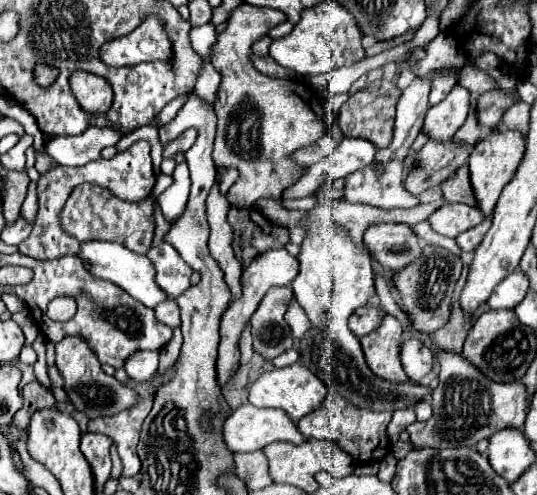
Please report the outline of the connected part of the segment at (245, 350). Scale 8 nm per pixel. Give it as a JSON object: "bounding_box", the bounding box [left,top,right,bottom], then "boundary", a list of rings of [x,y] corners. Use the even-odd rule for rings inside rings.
{"bounding_box":[240,322,252,364],"boundary":[[[248,322],[248,326],[244,328],[244,332],[242,332],[242,336],[240,336],[240,344],[242,344],[242,364],[246,364],[248,360],[250,360],[250,356],[252,356],[252,336],[250,336],[250,322]]]}

